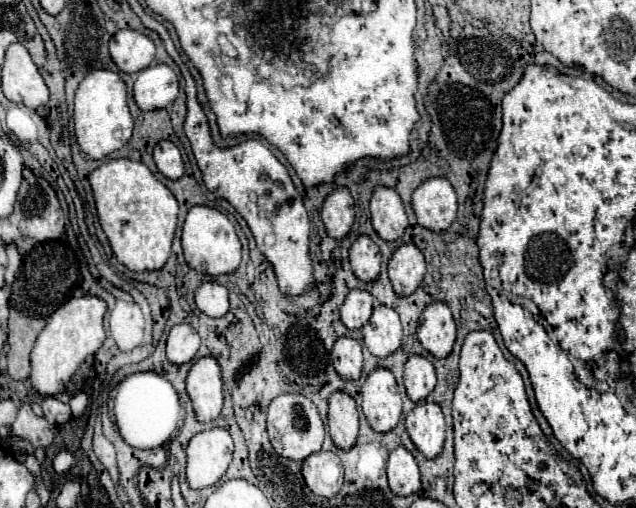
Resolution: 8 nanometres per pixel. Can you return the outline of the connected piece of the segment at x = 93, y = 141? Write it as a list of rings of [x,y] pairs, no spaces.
[[[94,69],[82,79],[74,99],[74,127],[80,151],[90,159],[104,159],[112,151],[118,151],[126,145],[132,135],[134,119],[126,103],[126,85],[118,73]]]

